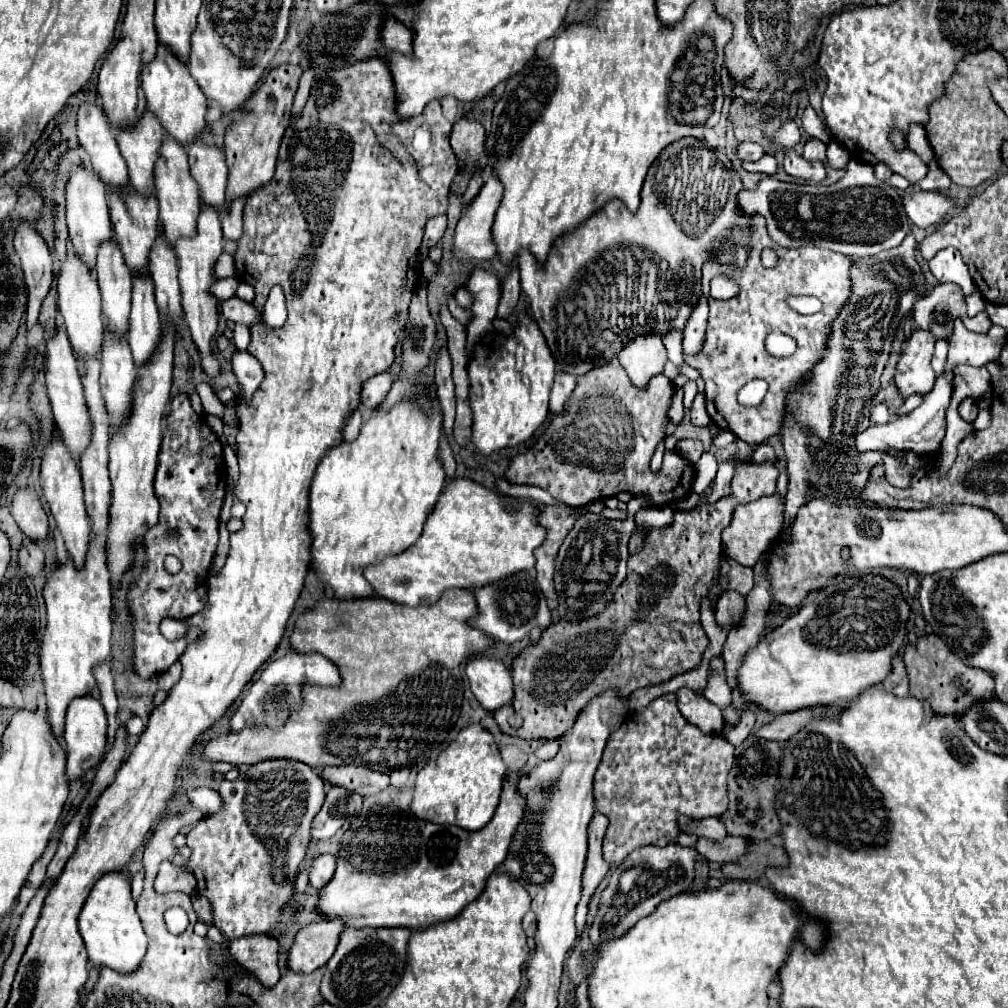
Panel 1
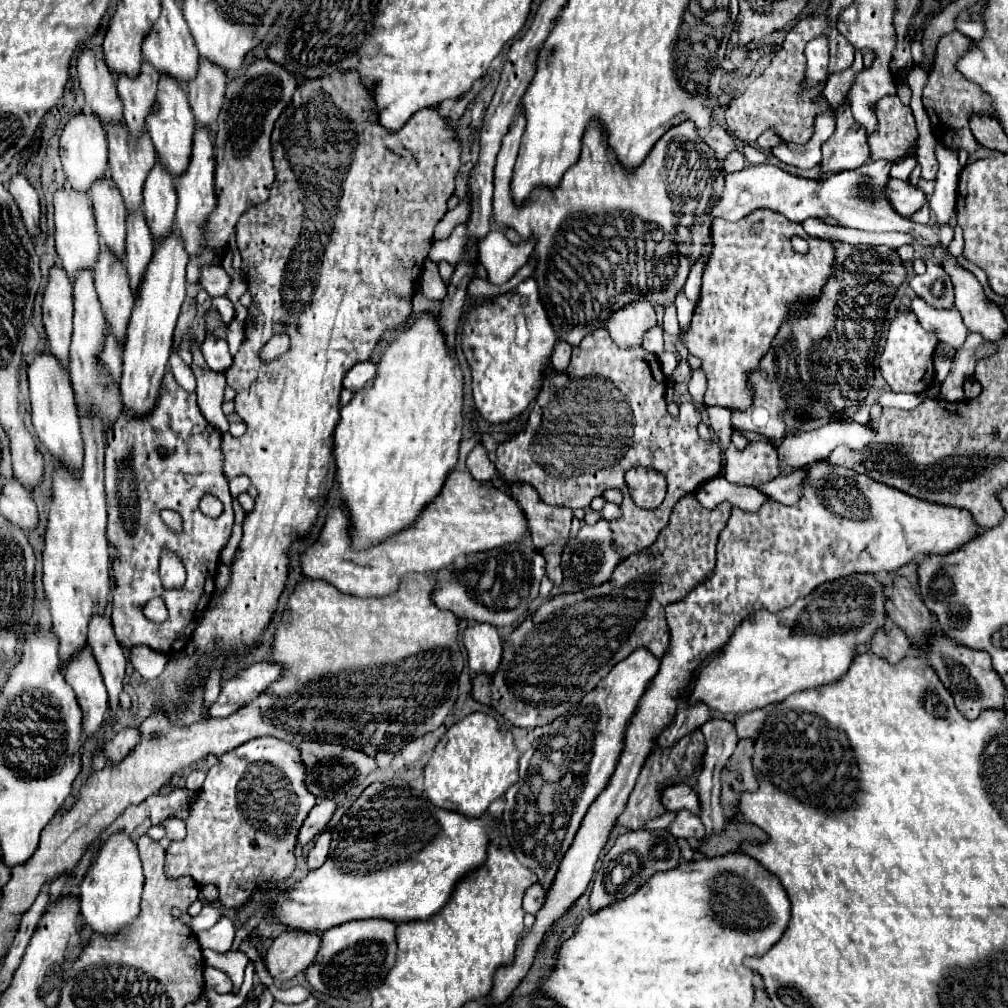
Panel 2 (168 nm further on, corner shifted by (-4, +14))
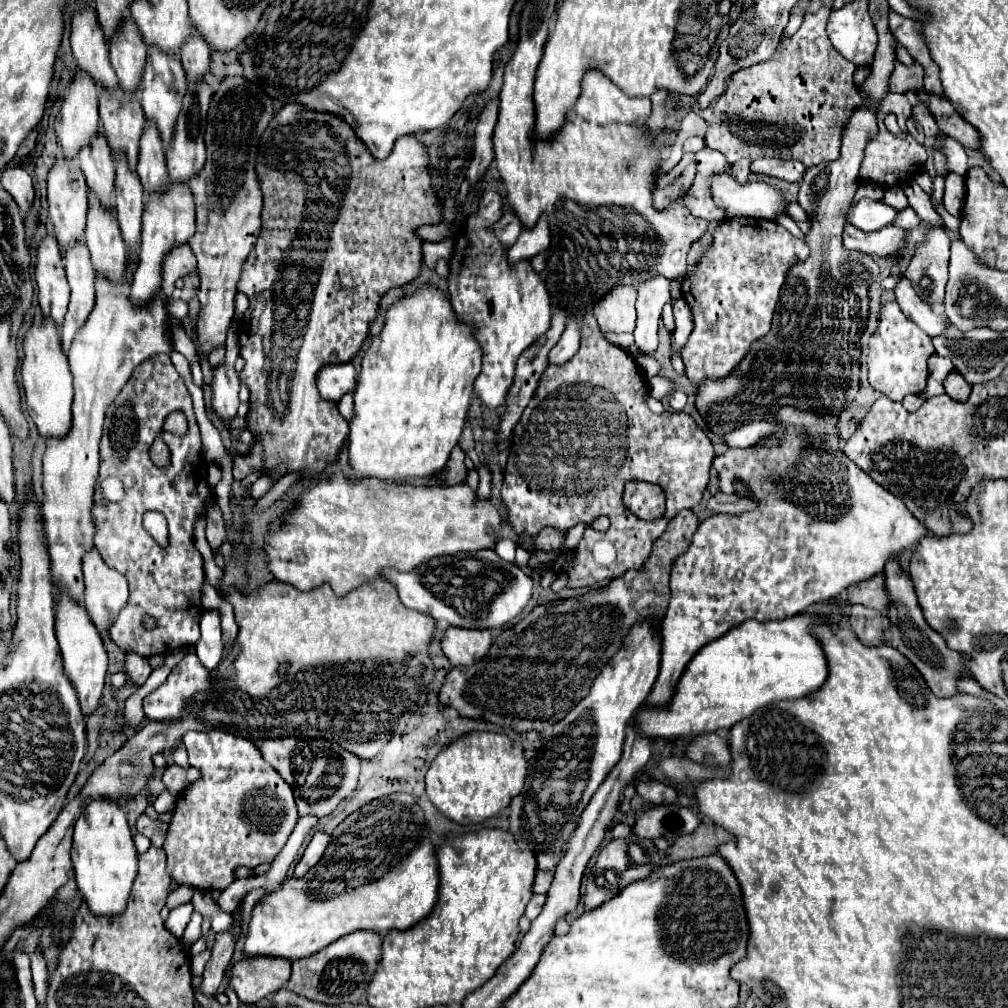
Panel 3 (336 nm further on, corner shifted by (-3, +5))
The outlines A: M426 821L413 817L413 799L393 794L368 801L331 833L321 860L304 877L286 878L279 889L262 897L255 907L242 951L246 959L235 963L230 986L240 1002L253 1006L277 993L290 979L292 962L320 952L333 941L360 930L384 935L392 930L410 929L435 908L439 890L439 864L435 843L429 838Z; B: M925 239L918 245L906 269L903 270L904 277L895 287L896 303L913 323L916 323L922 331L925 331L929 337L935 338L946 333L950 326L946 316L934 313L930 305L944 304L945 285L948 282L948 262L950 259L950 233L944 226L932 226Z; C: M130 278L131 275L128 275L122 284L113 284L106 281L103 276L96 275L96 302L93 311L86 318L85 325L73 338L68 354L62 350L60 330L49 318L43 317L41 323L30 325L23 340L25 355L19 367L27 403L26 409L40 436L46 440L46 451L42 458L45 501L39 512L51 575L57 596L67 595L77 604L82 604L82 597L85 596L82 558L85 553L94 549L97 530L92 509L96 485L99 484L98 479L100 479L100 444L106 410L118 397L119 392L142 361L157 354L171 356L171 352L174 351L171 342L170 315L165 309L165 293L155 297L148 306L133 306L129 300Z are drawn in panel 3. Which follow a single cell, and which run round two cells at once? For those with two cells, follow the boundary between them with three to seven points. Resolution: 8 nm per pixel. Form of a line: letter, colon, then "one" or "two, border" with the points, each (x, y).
A: two, border (247, 958), (256, 955), (270, 955), (285, 958), (291, 962)
B: two, border (904, 277), (908, 279), (915, 292), (929, 305)
C: two, border (66, 354), (73, 388), (71, 425), (65, 436), (60, 438), (49, 437), (46, 440)

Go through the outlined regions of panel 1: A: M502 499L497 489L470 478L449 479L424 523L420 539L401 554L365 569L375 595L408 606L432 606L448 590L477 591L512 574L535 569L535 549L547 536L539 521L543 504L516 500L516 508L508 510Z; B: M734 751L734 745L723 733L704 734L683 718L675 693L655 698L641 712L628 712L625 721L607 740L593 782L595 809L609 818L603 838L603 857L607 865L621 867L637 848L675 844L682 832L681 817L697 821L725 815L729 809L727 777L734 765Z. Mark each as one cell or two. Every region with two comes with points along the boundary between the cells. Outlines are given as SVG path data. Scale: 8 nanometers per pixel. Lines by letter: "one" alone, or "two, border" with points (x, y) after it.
A: one
B: one

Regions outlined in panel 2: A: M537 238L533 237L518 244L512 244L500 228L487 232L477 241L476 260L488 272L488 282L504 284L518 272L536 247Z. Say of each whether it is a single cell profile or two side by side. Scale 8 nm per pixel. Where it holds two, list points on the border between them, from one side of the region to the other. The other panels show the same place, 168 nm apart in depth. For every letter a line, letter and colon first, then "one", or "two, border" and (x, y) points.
A: one

